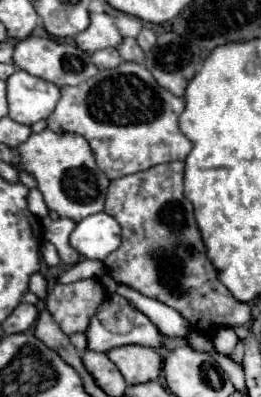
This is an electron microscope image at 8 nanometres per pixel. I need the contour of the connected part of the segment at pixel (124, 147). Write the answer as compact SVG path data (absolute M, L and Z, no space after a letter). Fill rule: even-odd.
M121 62L117 68L99 70L97 76L77 86L63 86L61 98L53 114L47 118L47 124L55 132L81 134L91 144L91 150L97 158L99 168L113 180L113 178L121 178L127 174L149 170L157 164L187 158L191 150L191 142L179 130L179 114L183 112L183 108L185 108L185 100L161 88L143 64Z

